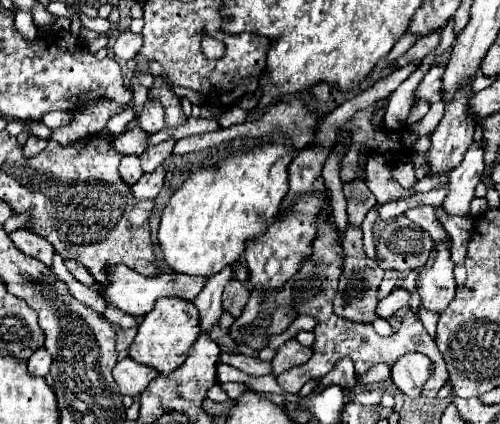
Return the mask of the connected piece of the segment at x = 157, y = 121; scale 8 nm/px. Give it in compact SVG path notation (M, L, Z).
M146 102L144 112L140 114L138 122L148 134L154 134L154 132L162 130L166 124L164 124L164 110L162 110L160 102Z

